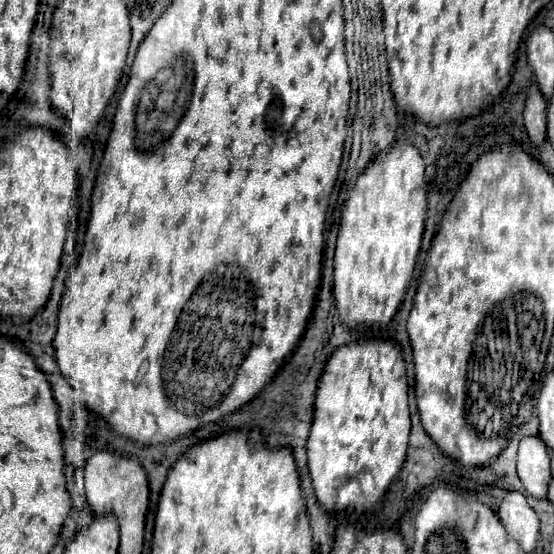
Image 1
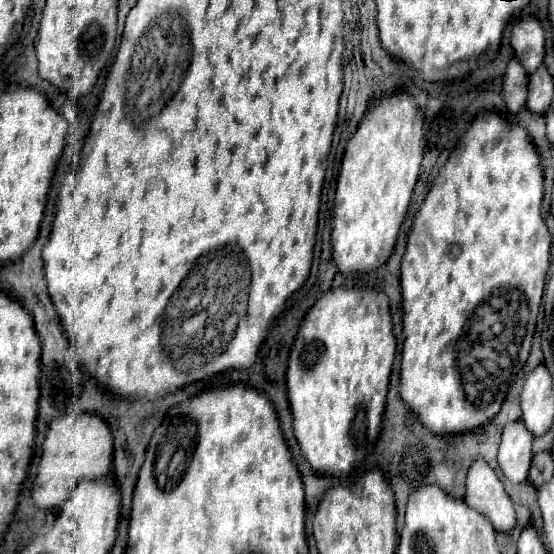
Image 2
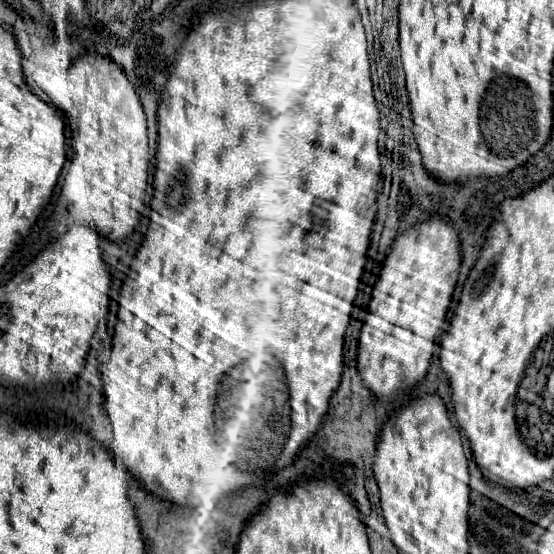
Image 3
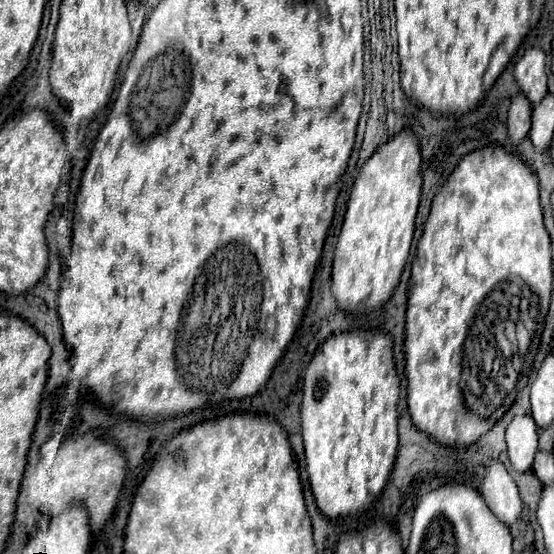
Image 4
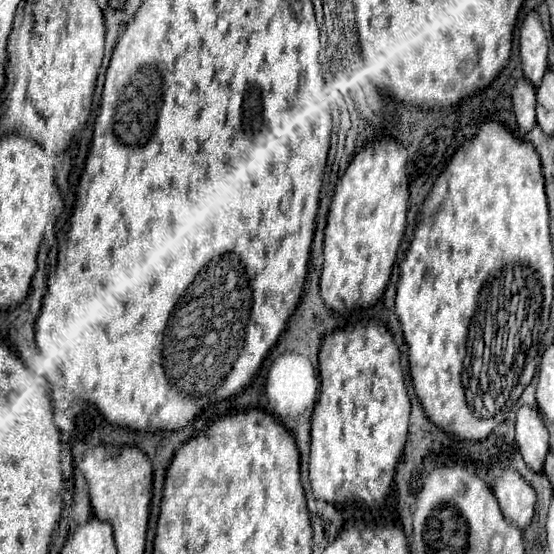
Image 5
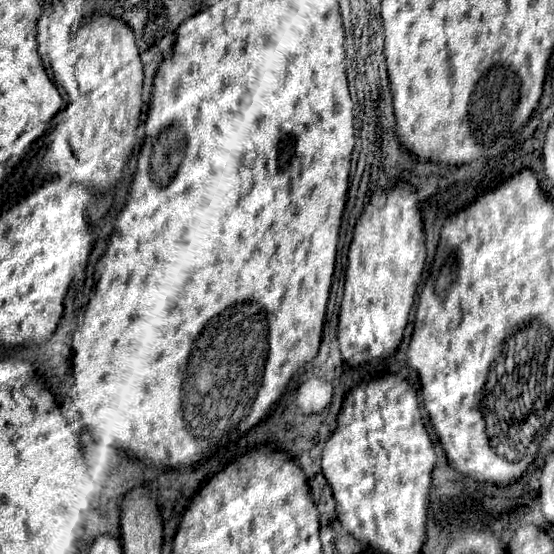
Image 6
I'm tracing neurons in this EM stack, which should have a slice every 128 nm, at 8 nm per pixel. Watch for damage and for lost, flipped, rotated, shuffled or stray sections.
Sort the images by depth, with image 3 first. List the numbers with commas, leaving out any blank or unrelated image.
3, 6, 5, 1, 4, 2

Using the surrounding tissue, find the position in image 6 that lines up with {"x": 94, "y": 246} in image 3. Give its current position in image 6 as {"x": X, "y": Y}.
{"x": 79, "y": 212}

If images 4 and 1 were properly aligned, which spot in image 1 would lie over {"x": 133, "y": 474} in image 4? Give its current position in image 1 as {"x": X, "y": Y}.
{"x": 146, "y": 476}

